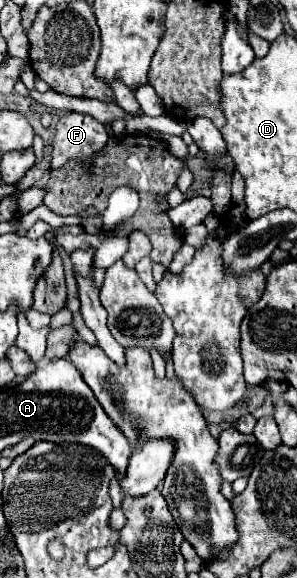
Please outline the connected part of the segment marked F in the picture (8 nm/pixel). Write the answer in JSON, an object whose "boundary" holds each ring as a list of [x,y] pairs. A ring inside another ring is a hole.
{"boundary":[[[66,112],[56,124],[52,168],[64,166],[70,158],[90,160],[94,152],[106,146],[106,140],[108,134],[96,118],[80,112]]]}

